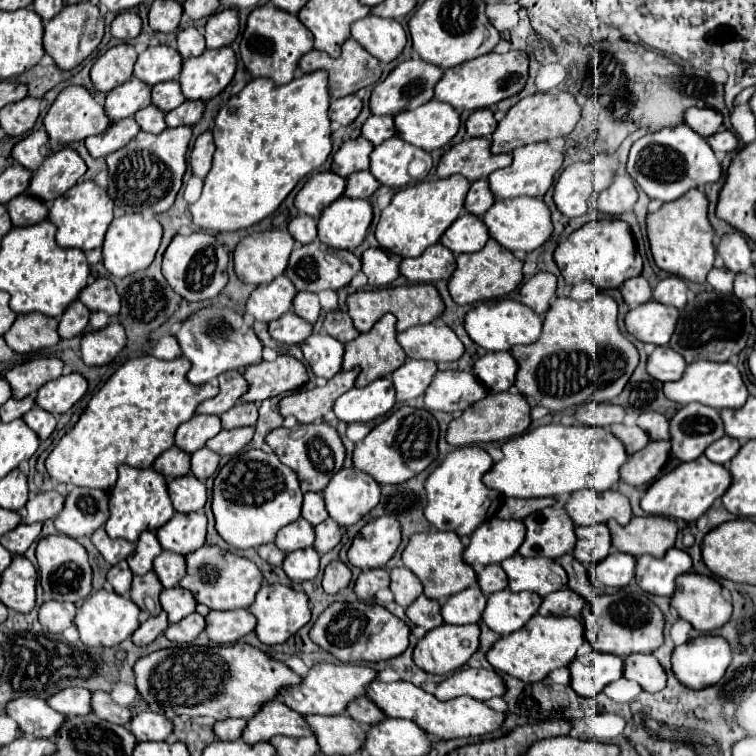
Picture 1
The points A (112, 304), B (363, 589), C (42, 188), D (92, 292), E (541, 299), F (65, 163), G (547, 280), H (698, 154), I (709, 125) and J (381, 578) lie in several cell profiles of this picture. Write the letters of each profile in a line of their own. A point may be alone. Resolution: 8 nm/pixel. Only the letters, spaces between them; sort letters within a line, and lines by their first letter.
A D
B J
C F
E G
H
I

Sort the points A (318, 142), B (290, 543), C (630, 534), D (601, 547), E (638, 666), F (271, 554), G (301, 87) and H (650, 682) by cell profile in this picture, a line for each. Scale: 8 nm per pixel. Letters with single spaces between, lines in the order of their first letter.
A G
B
C
D
E H
F

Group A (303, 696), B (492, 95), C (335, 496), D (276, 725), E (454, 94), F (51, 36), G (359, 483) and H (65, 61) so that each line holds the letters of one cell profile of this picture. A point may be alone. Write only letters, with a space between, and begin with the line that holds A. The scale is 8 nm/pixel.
A
B E
C G
D
F H

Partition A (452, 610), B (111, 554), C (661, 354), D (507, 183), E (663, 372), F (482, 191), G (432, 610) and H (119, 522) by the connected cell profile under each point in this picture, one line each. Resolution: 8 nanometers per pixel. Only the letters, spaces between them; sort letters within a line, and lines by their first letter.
A
B
C E
D
F
G
H

